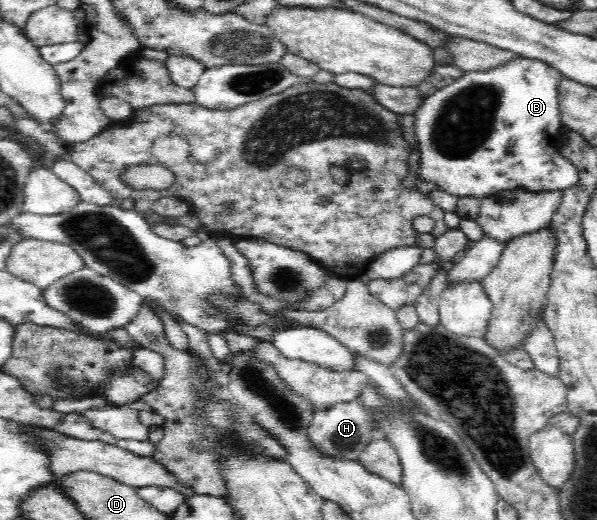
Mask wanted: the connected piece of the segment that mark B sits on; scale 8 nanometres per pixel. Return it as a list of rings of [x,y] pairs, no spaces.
[[[517,55],[514,60],[500,64],[498,68],[492,70],[474,70],[474,72],[464,71],[464,76],[460,76],[460,80],[456,79],[452,84],[436,90],[432,96],[423,100],[420,108],[413,113],[414,128],[416,142],[420,151],[419,176],[420,183],[433,184],[438,190],[443,190],[452,196],[462,198],[462,196],[477,196],[478,198],[486,198],[490,194],[498,194],[498,192],[516,190],[523,188],[532,192],[546,192],[546,190],[564,191],[567,188],[575,187],[579,183],[579,170],[564,156],[561,156],[558,147],[561,121],[559,109],[559,82],[562,74],[556,69],[544,64],[541,60],[534,60],[527,56]]]

